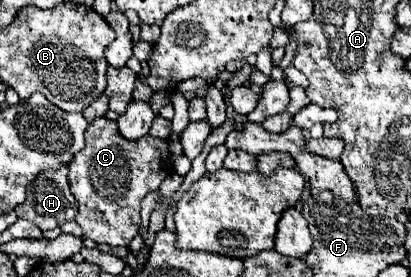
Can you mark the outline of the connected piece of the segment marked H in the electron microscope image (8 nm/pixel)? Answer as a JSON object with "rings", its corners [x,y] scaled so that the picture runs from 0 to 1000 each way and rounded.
{"rings":[[[165,599],[136,621],[97,628],[73,671],[63,722],[39,751],[44,787],[83,801],[97,830],[146,823],[156,801],[180,794],[190,736],[165,679]]]}

